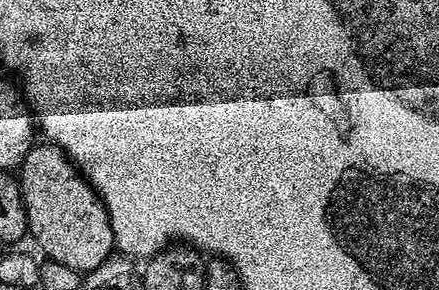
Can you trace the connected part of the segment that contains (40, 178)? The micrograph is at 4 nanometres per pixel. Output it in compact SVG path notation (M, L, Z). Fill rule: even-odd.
M49 142L35 143L30 153L22 159L20 183L26 207L26 227L32 240L34 236L35 242L42 247L43 257L64 262L64 266L72 266L72 270L83 274L95 272L104 261L111 259L116 245L106 207L94 187L71 164L70 157L61 148L55 148Z

